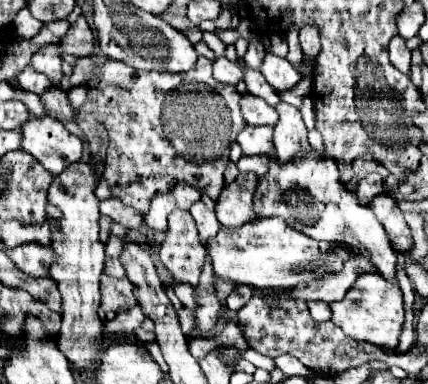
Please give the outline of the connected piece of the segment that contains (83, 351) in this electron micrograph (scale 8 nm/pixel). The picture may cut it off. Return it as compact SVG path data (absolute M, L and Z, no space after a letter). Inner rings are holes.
M72 164L66 168L62 174L54 176L50 190L48 190L48 200L56 204L62 210L62 218L58 220L58 226L52 228L52 250L56 252L56 260L50 268L50 276L56 280L58 290L62 294L62 326L56 336L56 346L58 350L68 358L68 362L74 368L92 368L98 360L98 354L106 342L104 338L104 324L98 318L98 308L100 308L100 274L104 270L104 244L98 238L98 198L94 196L94 186L98 182L98 172L96 168L84 164Z

